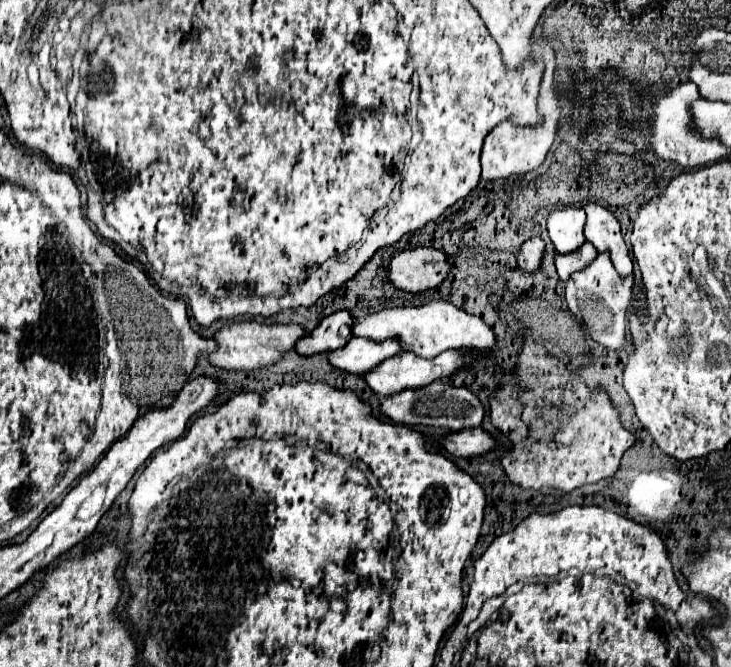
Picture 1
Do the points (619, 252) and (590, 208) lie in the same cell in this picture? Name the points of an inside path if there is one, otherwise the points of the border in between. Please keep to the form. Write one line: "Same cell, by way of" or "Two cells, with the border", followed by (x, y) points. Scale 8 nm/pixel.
Same cell, by way of (604, 236)

